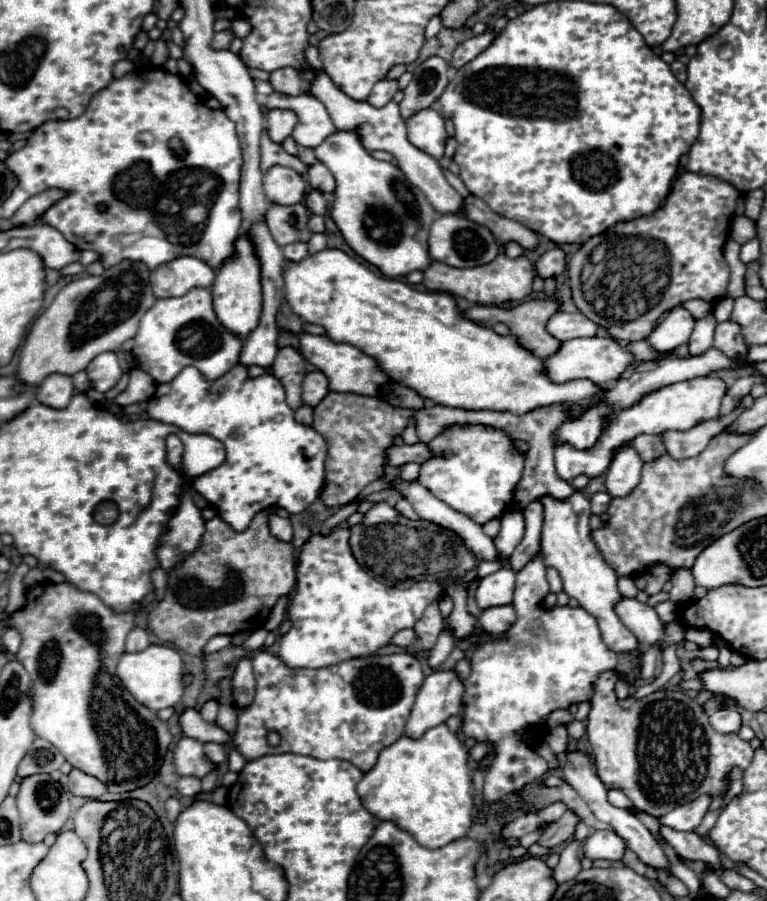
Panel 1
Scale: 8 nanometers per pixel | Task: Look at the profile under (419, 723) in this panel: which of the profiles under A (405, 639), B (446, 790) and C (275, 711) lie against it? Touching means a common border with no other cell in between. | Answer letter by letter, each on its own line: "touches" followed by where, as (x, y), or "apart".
A: apart
B: touches (424, 733)
C: touches (413, 704)

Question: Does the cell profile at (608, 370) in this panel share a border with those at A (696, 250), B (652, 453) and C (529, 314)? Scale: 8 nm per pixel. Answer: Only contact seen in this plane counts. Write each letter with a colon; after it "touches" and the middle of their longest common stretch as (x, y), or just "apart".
A: touches (617, 340)
B: apart
C: touches (554, 353)

